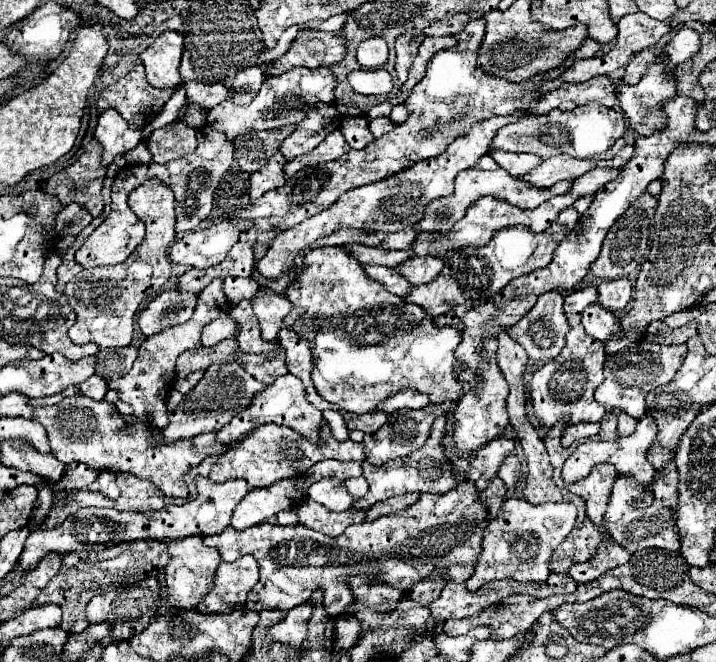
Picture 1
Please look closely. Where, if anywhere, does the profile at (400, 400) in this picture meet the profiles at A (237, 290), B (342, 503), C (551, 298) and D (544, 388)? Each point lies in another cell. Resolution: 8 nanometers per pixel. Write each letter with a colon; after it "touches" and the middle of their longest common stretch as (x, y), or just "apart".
A: apart
B: apart
C: apart
D: apart

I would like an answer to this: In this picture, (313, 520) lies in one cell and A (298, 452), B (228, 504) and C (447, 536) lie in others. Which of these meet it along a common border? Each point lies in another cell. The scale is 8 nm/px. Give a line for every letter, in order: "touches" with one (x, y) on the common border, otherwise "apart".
A: apart
B: apart
C: touches (329, 535)

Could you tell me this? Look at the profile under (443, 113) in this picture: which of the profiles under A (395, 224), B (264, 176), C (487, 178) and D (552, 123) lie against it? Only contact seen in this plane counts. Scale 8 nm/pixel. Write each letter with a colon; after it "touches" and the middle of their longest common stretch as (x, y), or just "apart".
A: touches (393, 173)
B: touches (269, 191)
C: apart
D: touches (596, 102)

